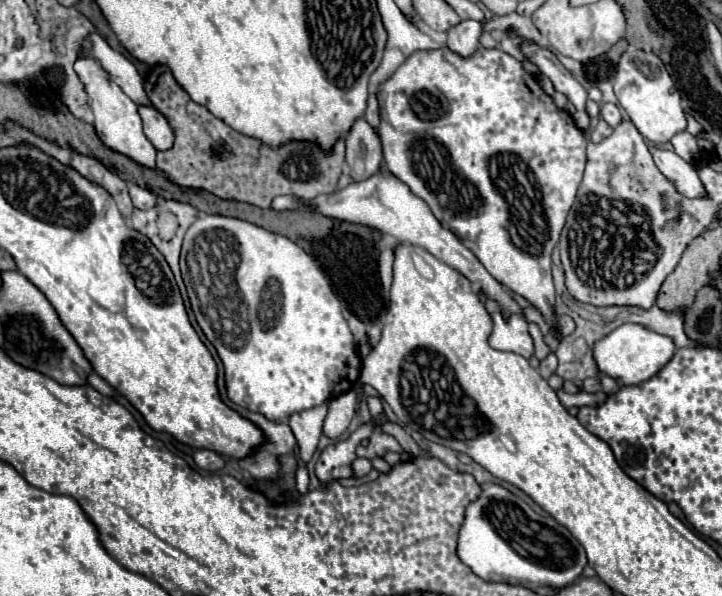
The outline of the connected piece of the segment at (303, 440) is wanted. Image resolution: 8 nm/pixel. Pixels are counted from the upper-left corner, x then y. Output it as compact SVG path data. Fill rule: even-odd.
M322 404L322 408L310 408L310 412L298 412L298 414L290 416L290 420L288 420L288 424L294 432L294 438L298 442L298 454L304 462L310 462L318 448L326 410L328 410L328 406Z

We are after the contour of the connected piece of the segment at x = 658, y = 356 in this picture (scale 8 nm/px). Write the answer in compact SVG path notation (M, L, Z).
M622 324L606 338L602 338L598 344L594 344L594 358L598 362L600 372L614 378L620 386L646 382L670 362L674 352L676 352L676 346L670 336L658 334L640 324Z

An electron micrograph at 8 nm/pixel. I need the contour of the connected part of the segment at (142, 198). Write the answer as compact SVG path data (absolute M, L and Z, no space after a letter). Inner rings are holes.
M130 184L130 198L132 198L132 204L140 210L154 208L154 204L156 204L156 194L138 184Z

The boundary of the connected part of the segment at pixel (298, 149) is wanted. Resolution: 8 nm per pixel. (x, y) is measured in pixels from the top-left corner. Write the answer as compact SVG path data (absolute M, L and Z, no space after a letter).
M156 66L146 78L144 88L176 134L174 148L170 152L158 152L156 160L158 170L174 184L202 188L220 198L248 202L258 208L270 208L272 198L280 194L294 194L310 200L322 192L334 192L344 164L344 138L338 138L330 150L308 140L290 140L274 150L258 138L232 130L204 106L196 104L174 80L168 66Z

